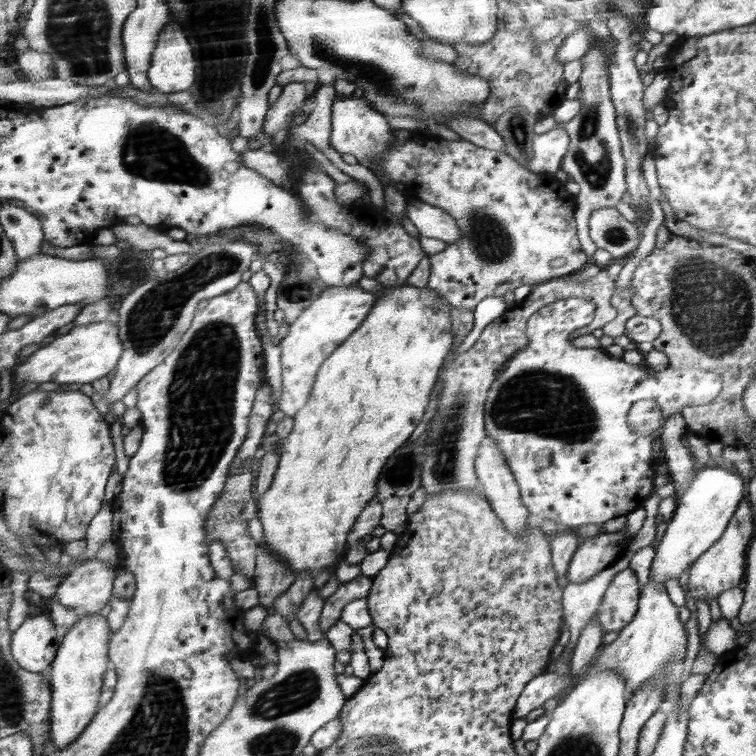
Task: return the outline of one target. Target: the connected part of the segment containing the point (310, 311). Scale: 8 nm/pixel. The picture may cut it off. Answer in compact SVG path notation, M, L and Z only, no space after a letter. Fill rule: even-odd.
M340 286L324 290L316 300L292 322L288 334L279 342L282 363L282 395L276 406L286 416L294 416L308 400L316 370L340 342L344 342L366 318L374 304L374 294L358 286Z

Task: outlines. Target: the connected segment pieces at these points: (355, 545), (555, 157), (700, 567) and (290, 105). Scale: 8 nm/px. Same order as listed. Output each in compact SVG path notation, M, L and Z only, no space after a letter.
M376 496L366 505L366 508L362 509L362 513L354 521L354 528L350 529L350 553L347 553L344 558L347 563L359 565L368 555L365 544L371 537L372 530L380 524L382 513L382 505Z
M563 126L535 135L532 145L534 157L528 163L531 174L558 172L568 147L569 136Z
M742 499L722 536L702 556L698 557L690 568L687 588L695 602L697 599L702 599L709 604L711 599L718 600L718 595L725 590L738 587L744 576L744 566L748 566L746 548L754 534L754 520L752 520L750 504L748 500Z
M304 81L285 84L280 97L269 106L262 131L275 136L288 130L293 126L294 112L306 102L306 97L307 84Z

